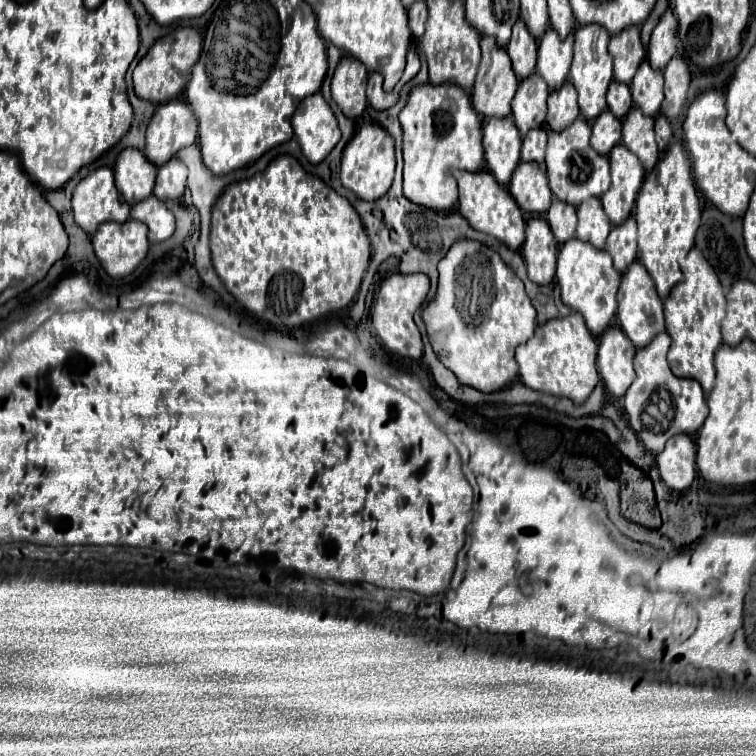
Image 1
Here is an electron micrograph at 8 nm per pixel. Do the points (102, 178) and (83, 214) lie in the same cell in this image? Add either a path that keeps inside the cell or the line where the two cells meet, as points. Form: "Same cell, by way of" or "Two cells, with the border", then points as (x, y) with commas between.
Same cell, by way of (109, 179), (94, 201), (87, 207)

